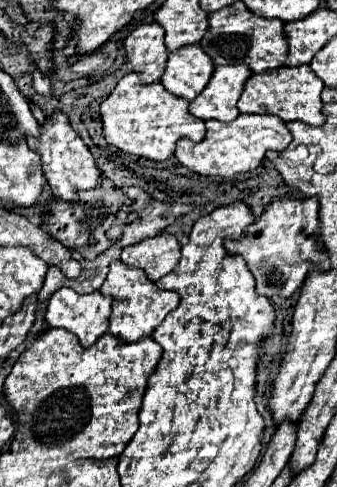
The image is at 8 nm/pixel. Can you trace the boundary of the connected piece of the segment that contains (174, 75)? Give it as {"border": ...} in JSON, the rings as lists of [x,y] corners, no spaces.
{"border":[[[188,45],[168,55],[168,65],[160,83],[172,95],[194,101],[208,85],[212,73],[214,73],[214,63],[202,51],[202,47]]]}

